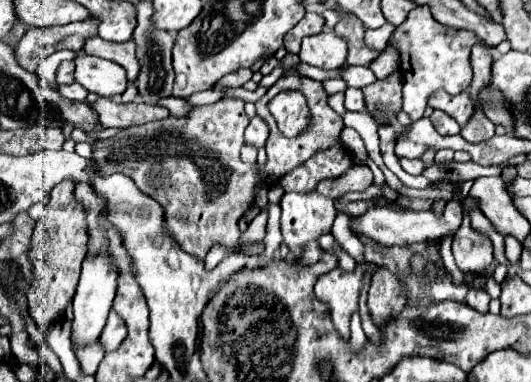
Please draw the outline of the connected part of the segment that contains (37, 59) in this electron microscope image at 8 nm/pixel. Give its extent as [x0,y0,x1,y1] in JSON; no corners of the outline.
[16,16,100,72]

